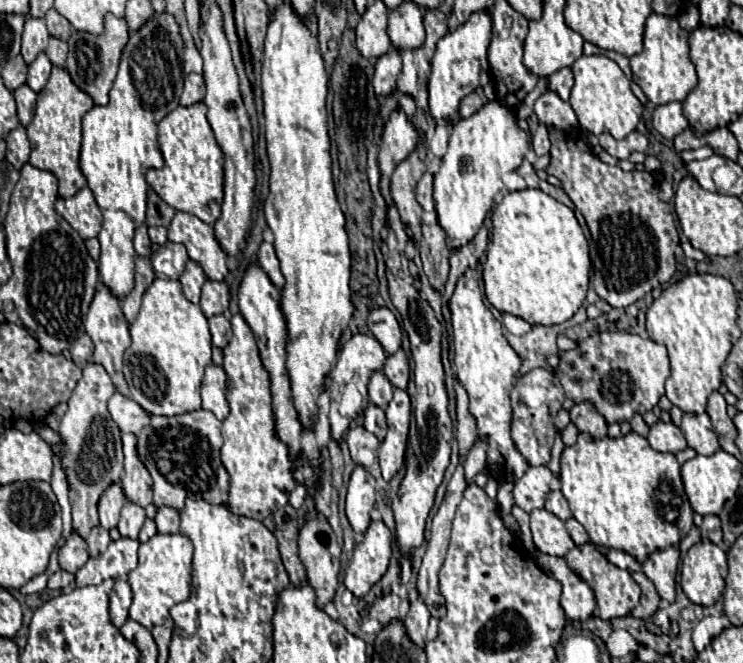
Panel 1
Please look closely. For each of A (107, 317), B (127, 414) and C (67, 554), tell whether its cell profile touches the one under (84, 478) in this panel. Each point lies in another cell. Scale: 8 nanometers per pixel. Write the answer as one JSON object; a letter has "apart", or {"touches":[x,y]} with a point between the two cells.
{"A":{"touches":[106,373]},"B":{"touches":[110,414]},"C":{"touches":[78,534]}}

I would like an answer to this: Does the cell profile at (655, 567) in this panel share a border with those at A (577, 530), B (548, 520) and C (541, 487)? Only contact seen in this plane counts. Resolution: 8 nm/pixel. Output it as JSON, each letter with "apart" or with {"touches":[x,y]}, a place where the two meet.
{"A":"apart","B":"apart","C":"apart"}

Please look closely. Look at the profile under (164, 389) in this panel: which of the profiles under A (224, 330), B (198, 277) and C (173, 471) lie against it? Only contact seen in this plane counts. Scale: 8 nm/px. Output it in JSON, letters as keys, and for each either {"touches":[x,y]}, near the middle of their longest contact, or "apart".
{"A":{"touches":[209,332]},"B":{"touches":[184,294]},"C":{"touches":[175,415]}}

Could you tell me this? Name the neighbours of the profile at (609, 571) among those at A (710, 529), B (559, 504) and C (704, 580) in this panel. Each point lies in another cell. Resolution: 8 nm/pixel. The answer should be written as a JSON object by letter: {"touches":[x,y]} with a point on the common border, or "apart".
{"A":"apart","B":"apart","C":"apart"}

